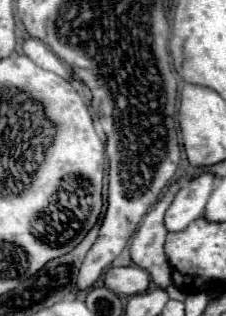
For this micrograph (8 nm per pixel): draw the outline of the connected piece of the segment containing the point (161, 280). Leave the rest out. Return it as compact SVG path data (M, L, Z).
M173 182L165 196L145 214L139 230L133 236L131 244L131 260L139 268L147 270L151 274L151 280L155 286L163 286L163 290L171 284L171 268L167 262L167 256L163 252L167 228L163 224L165 212L171 206L175 194L179 190L179 184Z

